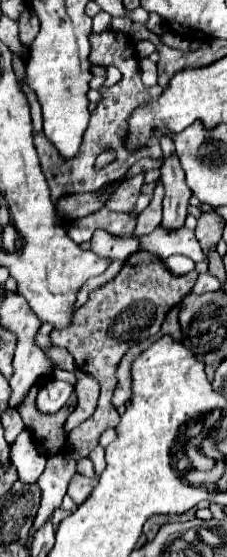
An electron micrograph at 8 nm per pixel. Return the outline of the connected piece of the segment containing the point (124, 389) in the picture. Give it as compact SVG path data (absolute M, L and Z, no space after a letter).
M147 339L147 341L143 341L143 343L139 343L139 345L135 345L135 347L131 347L125 355L123 355L123 359L119 361L119 367L117 367L117 387L115 387L115 393L113 393L113 405L119 409L123 403L127 403L129 401L129 397L131 397L131 363L133 363L133 359L143 351L143 347L147 347L149 343L153 343L155 339Z

